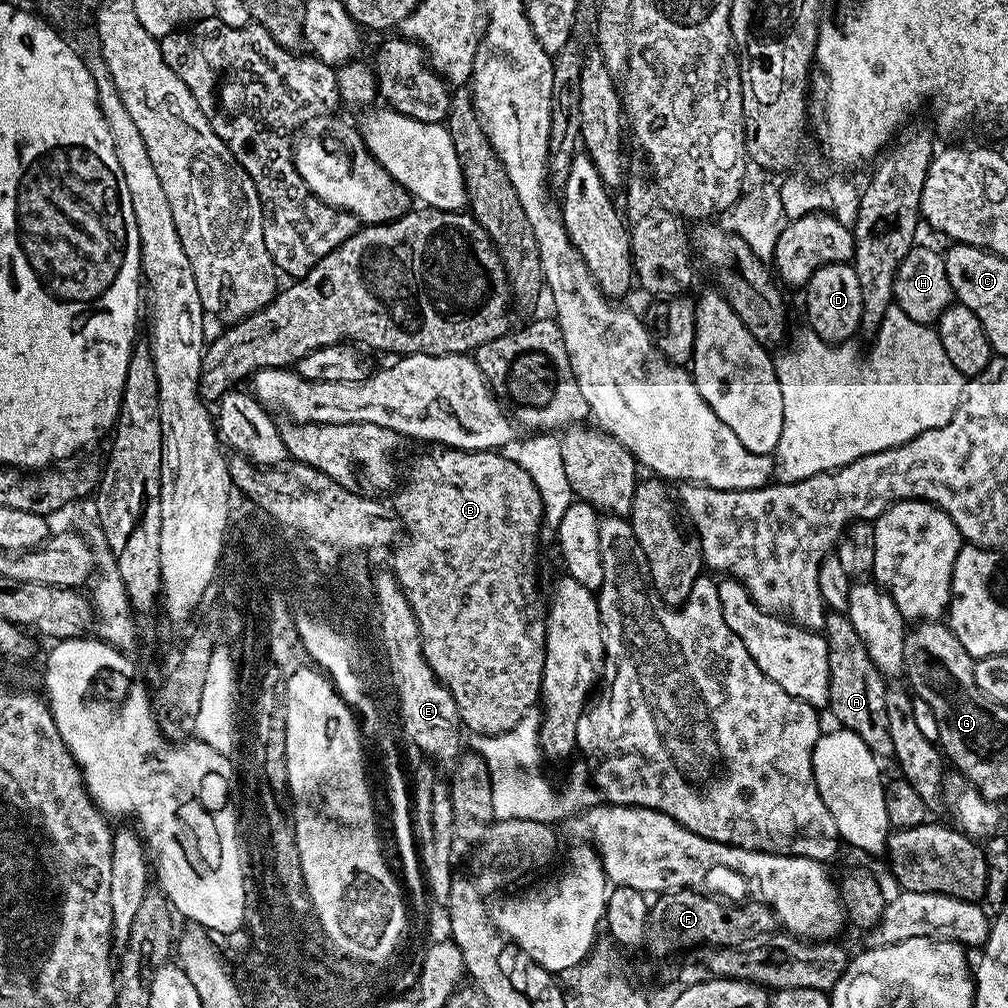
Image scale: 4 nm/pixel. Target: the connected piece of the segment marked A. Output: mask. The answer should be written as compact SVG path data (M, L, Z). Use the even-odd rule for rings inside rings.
M829 611L824 619L823 635L828 642L830 658L830 698L828 708L839 727L850 728L866 742L877 758L894 757L894 741L890 739L890 721L886 715L886 677L870 662L870 654L858 638L858 630L843 612Z

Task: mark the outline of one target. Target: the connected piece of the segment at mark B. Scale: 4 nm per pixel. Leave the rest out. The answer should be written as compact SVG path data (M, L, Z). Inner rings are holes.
M436 446L425 456L420 456L412 464L412 473L404 489L396 496L394 511L400 518L406 535L395 545L396 553L392 556L390 571L395 576L398 586L404 591L406 602L414 610L414 618L418 618L418 630L422 638L422 650L430 670L440 679L445 688L450 690L454 702L458 706L460 723L472 734L497 736L508 732L527 712L533 711L540 700L540 673L544 663L544 626L546 608L540 605L540 588L536 585L536 547L542 544L541 531L544 523L544 506L539 496L538 486L530 474L510 457L501 455L499 451L464 452L460 448Z

